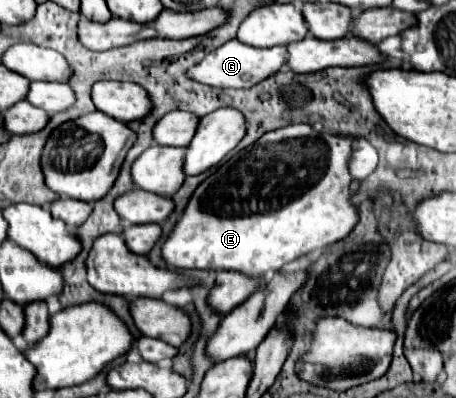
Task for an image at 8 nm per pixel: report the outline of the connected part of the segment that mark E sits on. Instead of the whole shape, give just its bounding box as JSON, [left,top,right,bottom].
[161,124,357,278]

